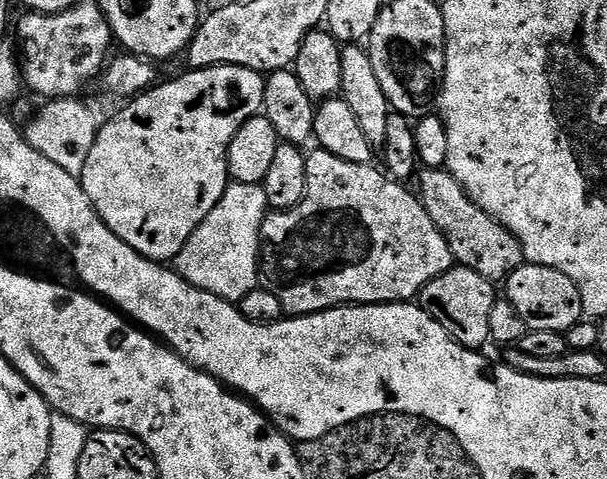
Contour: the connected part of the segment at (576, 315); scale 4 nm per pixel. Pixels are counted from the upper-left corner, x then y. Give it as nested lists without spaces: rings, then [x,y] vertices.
[[[526,263],[508,276],[506,288],[508,304],[514,307],[514,311],[518,311],[518,315],[532,333],[550,331],[564,335],[568,333],[567,329],[572,329],[579,323],[580,317],[585,316],[578,287],[574,287],[574,283],[566,279],[562,271]]]

